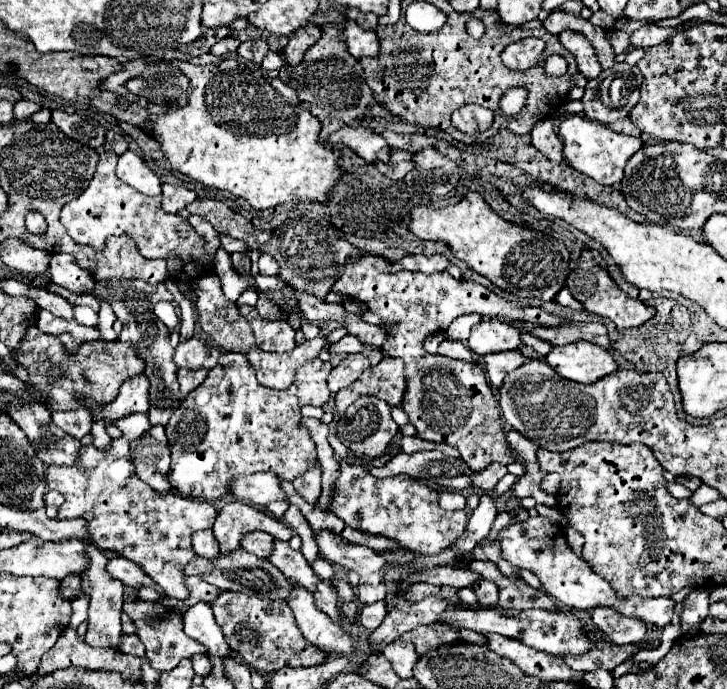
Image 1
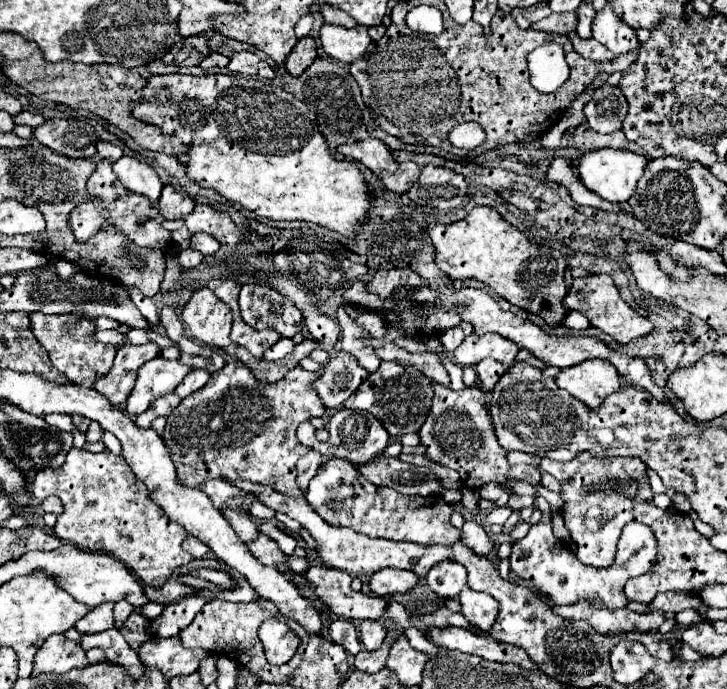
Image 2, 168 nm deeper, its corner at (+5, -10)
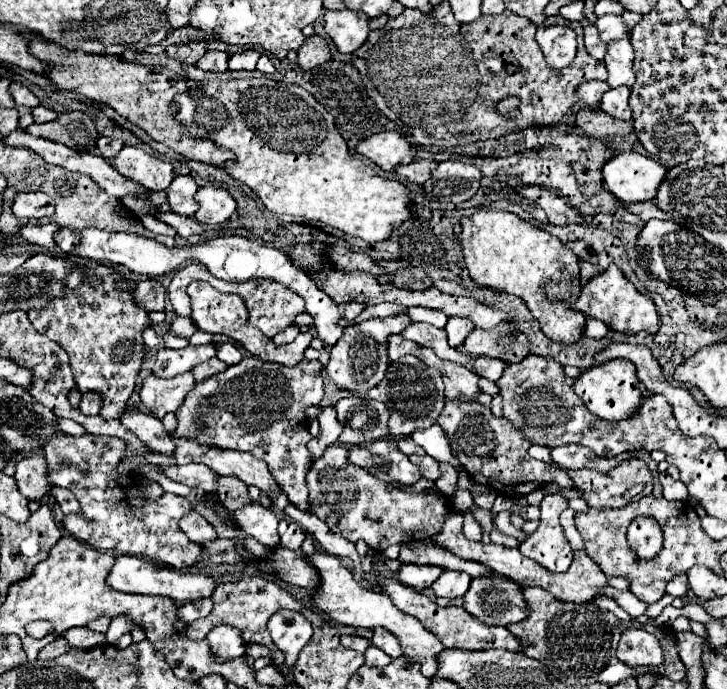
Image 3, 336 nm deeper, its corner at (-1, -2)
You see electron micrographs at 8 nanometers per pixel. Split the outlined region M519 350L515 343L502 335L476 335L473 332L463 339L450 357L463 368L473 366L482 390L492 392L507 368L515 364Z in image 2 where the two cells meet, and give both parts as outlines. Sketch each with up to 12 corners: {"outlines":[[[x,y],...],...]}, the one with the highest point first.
{"outlines":[[[502,335],[463,339],[450,356],[463,368],[485,358],[512,367],[520,350]],[[485,358],[473,367],[482,390],[490,392],[507,368]]]}

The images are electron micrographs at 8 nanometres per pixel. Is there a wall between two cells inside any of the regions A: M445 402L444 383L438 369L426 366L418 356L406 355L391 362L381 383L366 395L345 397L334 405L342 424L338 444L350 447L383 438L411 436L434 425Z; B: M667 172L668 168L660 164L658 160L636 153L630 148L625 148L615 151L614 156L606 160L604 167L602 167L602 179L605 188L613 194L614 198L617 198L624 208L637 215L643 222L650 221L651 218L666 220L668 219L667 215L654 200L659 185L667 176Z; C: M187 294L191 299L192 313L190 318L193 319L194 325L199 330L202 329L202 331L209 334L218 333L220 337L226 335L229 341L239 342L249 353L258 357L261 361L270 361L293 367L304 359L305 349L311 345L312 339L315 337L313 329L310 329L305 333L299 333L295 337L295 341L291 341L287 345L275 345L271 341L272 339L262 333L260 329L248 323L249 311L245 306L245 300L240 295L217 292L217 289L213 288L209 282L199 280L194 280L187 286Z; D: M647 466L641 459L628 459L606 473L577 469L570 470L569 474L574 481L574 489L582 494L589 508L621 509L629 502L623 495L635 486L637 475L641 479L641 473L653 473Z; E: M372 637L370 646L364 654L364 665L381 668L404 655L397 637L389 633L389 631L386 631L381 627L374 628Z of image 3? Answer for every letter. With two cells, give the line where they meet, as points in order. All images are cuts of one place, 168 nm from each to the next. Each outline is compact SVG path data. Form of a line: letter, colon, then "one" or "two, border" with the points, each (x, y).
A: two, border (364, 395), (380, 400), (388, 409), (390, 418), (387, 421), (387, 426), (391, 436)
B: two, border (653, 201), (638, 201), (623, 205)
C: one
D: one
E: two, border (370, 644), (383, 650), (393, 660)

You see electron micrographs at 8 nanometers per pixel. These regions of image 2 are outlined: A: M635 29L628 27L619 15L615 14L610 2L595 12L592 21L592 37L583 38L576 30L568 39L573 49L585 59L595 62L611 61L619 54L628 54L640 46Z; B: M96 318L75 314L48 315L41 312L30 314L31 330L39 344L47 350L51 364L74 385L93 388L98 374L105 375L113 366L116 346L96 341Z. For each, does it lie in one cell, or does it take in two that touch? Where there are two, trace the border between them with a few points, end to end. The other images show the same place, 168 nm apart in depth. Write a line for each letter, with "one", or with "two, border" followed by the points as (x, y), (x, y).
A: two, border (592, 35), (598, 42), (616, 55)
B: one

